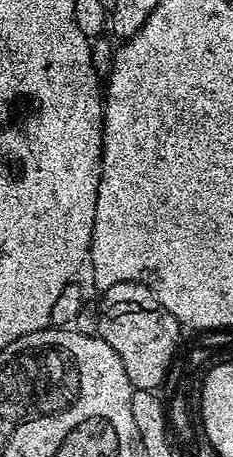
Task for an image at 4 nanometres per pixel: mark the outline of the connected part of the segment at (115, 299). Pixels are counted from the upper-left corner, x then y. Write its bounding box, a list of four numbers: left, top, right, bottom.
[98,282,180,391]

